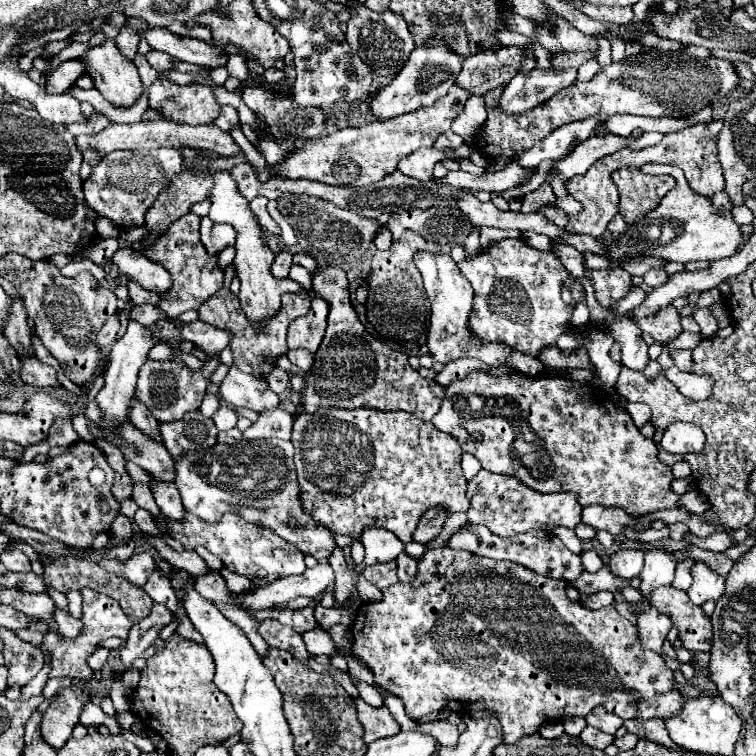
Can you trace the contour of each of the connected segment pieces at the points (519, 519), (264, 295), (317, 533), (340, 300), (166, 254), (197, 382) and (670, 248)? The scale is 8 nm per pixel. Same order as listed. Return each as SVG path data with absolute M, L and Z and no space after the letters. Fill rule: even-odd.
M480 470L470 482L468 482L468 522L470 524L482 524L496 536L516 536L528 530L540 530L542 526L564 526L564 528L576 528L578 522L582 522L582 506L578 504L576 496L572 494L540 494L528 486L524 486L514 476L502 476L492 474L488 470Z
M218 172L214 176L214 188L210 190L210 214L208 218L212 222L226 222L232 224L238 232L236 236L236 258L234 258L234 270L238 274L240 280L240 306L248 318L248 322L252 324L252 328L260 328L264 324L264 320L270 320L272 316L276 316L276 312L280 310L280 296L284 292L302 292L302 288L296 282L280 282L278 278L274 278L270 274L270 264L274 260L272 250L264 244L262 240L262 232L260 232L260 224L254 216L254 212L250 210L248 202L242 200L236 182L232 180L230 172Z
M278 438L240 440L238 444L216 444L216 448L210 448L208 452L192 452L192 462L190 456L182 456L180 460L176 460L176 488L180 490L186 512L194 514L196 518L208 524L218 524L224 512L236 512L244 516L246 522L274 530L280 538L294 544L302 554L310 554L320 562L332 554L336 542L332 532L324 524L312 520L312 516L304 510L292 458L294 458L294 446ZM290 518L296 520L296 530L288 526Z
M322 268L318 274L314 274L314 294L322 296L330 304L328 314L328 328L324 334L324 340L314 354L314 366L306 372L306 386L302 390L300 404L304 412L316 412L316 408L342 408L342 410L354 410L354 408L374 408L374 410L408 410L420 420L432 420L432 416L440 410L440 404L444 400L444 386L436 384L434 380L422 378L410 364L408 356L404 352L392 350L386 344L374 342L364 324L358 318L358 312L354 310L350 302L350 290L348 290L348 278L344 270L340 268Z
M186 214L178 222L174 222L168 232L162 238L156 238L152 242L134 242L132 248L144 256L148 256L152 262L162 264L174 278L172 292L166 292L160 296L160 308L170 316L178 318L186 310L198 310L202 302L206 302L212 294L216 294L222 288L222 270L216 264L216 256L208 256L202 242L200 242L200 216Z
M218 354L208 356L202 362L200 370L190 370L184 362L176 360L146 360L142 370L138 372L136 382L136 398L146 404L146 408L152 412L152 416L160 422L172 422L182 420L182 416L188 410L198 410L202 404L202 398L206 394L206 388L210 384L210 376L220 366Z
M645 164L640 167L640 170L652 175L672 174L676 186L664 196L664 200L660 202L660 206L654 208L654 212L648 212L648 216L630 224L628 232L622 234L618 242L610 242L608 260L612 264L618 264L620 256L656 256L656 258L686 264L692 260L712 262L736 254L742 242L742 232L740 226L734 222L730 210L724 214L722 210L714 208L710 198L692 192L692 188L684 178L684 172L680 172L680 168L676 166Z

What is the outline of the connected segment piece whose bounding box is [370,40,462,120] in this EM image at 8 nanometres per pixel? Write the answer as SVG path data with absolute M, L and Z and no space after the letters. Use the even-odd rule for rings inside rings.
M432 40L432 44L418 46L408 58L408 64L404 64L404 68L400 70L400 74L372 98L370 102L372 118L388 120L414 112L424 106L432 106L454 84L460 68L462 68L462 58L456 56L446 44L440 44L440 40Z

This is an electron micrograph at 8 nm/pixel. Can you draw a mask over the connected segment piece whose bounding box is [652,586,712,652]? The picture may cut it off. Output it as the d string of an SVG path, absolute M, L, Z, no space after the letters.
M664 586L652 604L672 618L672 624L680 630L680 640L690 652L710 652L712 650L712 622L704 610L688 600L688 594L676 590L674 586Z

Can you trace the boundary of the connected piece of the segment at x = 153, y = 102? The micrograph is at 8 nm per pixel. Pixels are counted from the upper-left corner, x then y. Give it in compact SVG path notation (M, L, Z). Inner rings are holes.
M154 80L150 86L150 108L178 124L212 124L220 116L220 104L206 84L178 86L168 80Z

